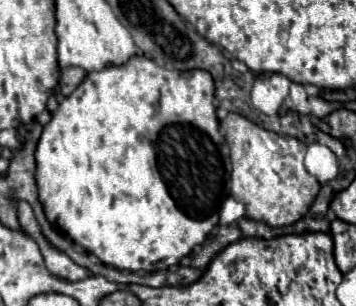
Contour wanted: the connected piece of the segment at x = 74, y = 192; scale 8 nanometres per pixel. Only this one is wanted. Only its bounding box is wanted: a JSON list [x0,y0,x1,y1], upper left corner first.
[35,56,229,270]

